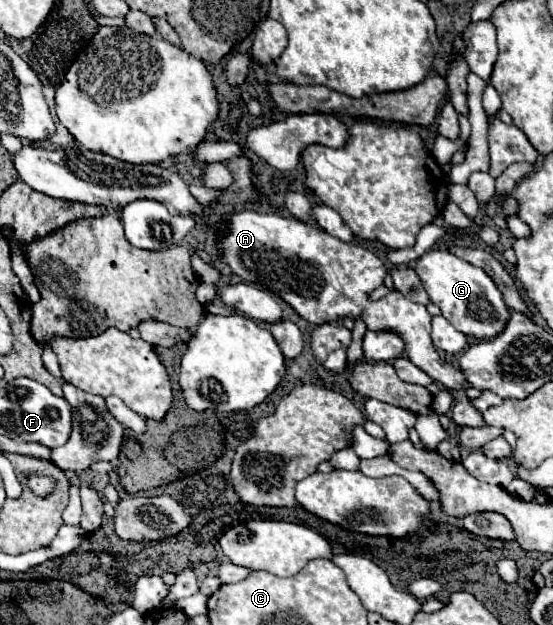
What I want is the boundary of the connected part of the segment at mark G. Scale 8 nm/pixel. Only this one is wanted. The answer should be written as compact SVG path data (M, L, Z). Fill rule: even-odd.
M428 251L420 257L416 273L430 301L442 311L442 317L446 317L460 333L476 339L492 339L504 329L504 323L508 321L506 303L494 281L482 269L458 259L448 251Z

